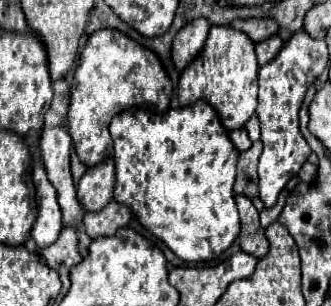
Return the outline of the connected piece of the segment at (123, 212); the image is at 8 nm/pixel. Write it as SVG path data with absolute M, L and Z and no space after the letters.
M109 201L101 211L97 213L85 213L83 225L85 233L95 239L101 235L115 235L117 229L127 227L132 218L132 212L127 205L121 205L117 201Z

